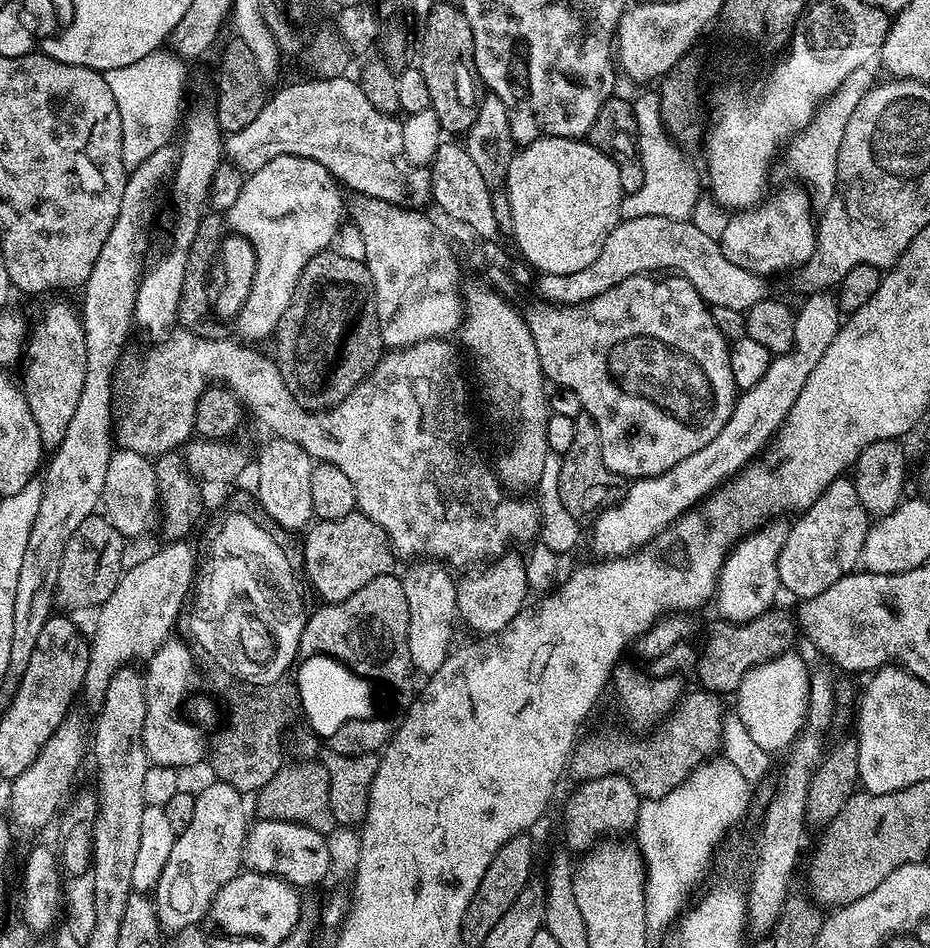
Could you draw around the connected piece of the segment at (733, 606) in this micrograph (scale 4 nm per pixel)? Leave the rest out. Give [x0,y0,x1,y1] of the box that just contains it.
[714,518,789,624]

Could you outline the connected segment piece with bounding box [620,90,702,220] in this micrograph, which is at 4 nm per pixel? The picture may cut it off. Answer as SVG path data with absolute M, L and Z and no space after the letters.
M644 90L631 103L636 124L636 149L642 162L642 187L630 196L623 195L620 202L620 217L623 220L640 217L670 217L689 220L696 203L702 196L702 176L686 158L681 145L672 139L665 129L661 116L659 91Z

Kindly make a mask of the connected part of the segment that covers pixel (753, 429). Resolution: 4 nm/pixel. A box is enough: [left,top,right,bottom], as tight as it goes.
[591,291,842,558]

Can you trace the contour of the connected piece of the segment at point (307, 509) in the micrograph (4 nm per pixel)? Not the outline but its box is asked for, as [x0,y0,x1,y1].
[255,438,314,528]

